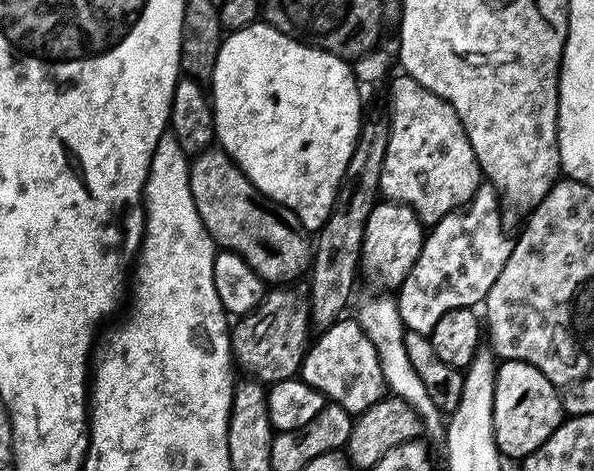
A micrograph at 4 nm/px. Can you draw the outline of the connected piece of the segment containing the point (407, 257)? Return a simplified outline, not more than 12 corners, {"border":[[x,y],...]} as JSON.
{"border":[[380,200],[365,223],[362,268],[398,290],[421,255],[423,222]]}

